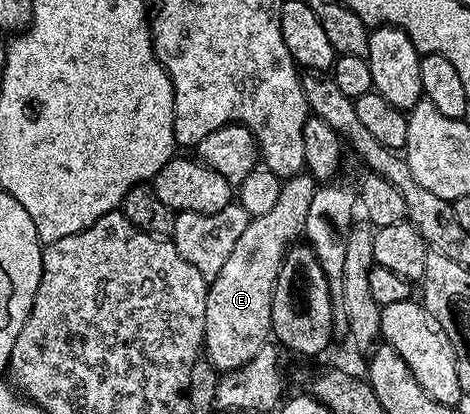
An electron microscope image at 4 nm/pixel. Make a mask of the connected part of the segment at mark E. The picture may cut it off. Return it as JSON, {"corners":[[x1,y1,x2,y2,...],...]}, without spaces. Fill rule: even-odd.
{"corners":[[306,171,295,177,284,178,275,207,250,220,247,231,239,235,231,256,227,258,227,263,223,263,219,275,208,282,203,353,218,371,243,367,243,363,250,361,270,340,275,279,290,245,305,232,307,211,311,208,311,199,315,196,317,187,318,182]]}

